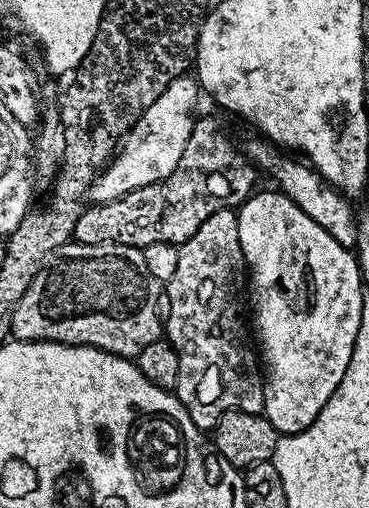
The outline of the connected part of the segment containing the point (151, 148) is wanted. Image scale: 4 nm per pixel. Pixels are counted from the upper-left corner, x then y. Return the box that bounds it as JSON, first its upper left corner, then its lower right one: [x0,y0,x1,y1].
[88,76,199,203]

